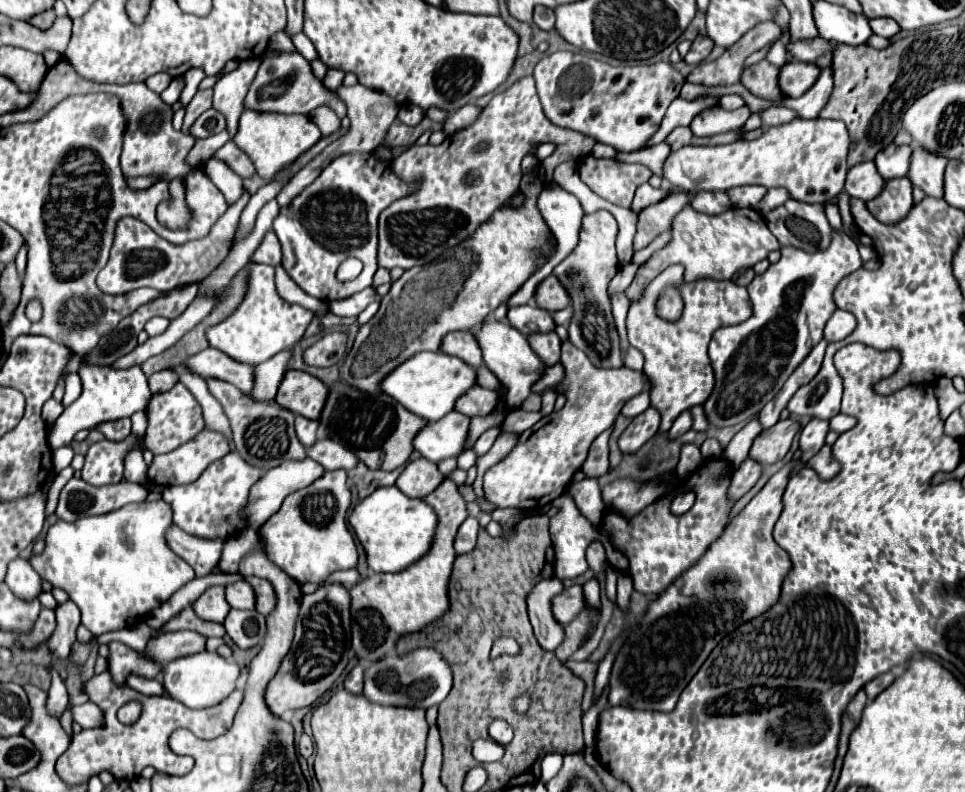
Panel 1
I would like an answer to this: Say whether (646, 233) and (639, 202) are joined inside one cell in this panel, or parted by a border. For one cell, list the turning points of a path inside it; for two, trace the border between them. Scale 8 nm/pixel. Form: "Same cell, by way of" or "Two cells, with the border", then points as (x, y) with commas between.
Two cells, with the border (638, 215), (644, 208), (662, 201), (666, 196), (672, 194), (674, 190)

